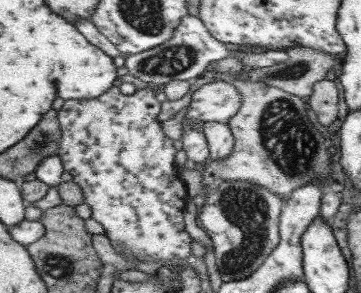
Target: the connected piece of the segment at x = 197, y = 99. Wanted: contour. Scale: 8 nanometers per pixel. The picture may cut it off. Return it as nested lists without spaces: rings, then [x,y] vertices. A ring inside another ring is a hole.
[[[211,80],[193,92],[188,106],[184,115],[186,120],[229,125],[233,116],[240,111],[241,91],[233,83]]]

